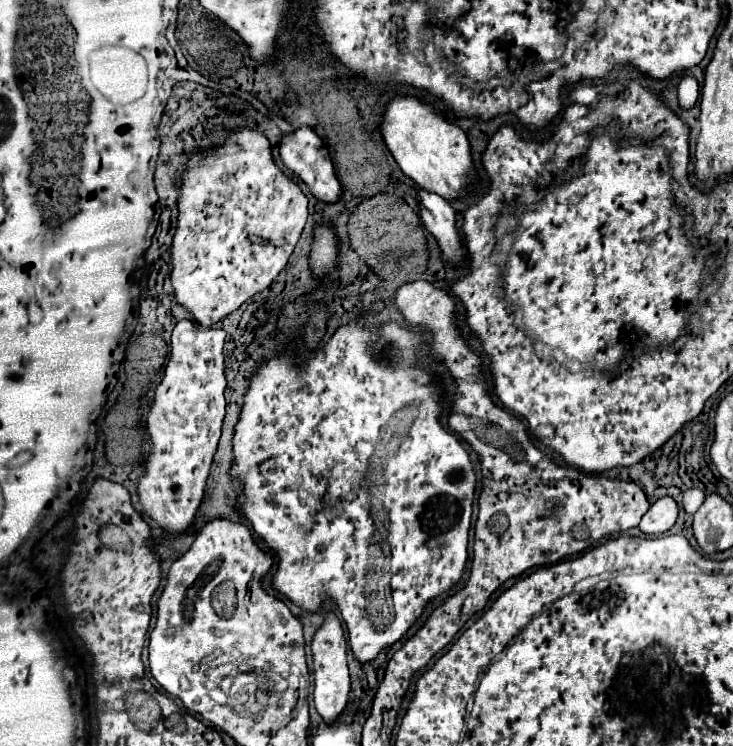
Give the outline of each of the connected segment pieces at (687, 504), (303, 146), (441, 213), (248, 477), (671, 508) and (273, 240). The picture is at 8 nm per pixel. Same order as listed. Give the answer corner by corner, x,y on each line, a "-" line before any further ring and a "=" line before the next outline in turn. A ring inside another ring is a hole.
690,488
690,490
684,492
682,506
684,506
684,510
686,510
688,514
694,514
694,512
700,508
700,504
704,502
704,498
706,498
706,494
704,494
702,490
698,490
698,488
=
300,126
296,128
294,132
290,134
284,134
282,136
282,142
280,142
280,158
282,162
292,170
296,172
312,190
312,194
318,198
318,200
324,200
324,202
336,202
340,198
340,184
334,176
334,166
330,162
330,156
328,156
328,150
322,142
322,138
310,128
310,126
=
418,188
416,200
420,204
420,220
426,226
426,230
438,240
444,260
450,264
458,264
464,258
464,250
460,248
456,216
452,206
442,196
424,188
=
360,322
350,326
340,326
336,334
322,348
308,354
302,366
294,366
290,358
274,358
256,372
256,376
250,380
250,390
244,396
242,414
234,434
234,466
230,472
232,476
244,482
244,492
238,498
240,510
252,522
254,532
260,538
264,538
274,552
278,552
280,562
278,562
278,572
274,574
274,588
306,610
318,610
318,606
322,604
322,596
324,602
332,602
340,610
342,620
348,626
350,646
360,662
376,658
376,654
384,646
390,646
396,640
400,640
406,634
406,630
414,624
414,620
422,614
422,608
428,604
428,600
446,592
452,584
460,580
464,572
464,562
468,559
466,542
470,530
476,474
470,456
462,448
460,440
452,432
440,426
438,392
434,392
434,388
430,386
428,374
424,370
418,370
416,364
416,352
420,344
422,336
418,330
400,328
398,324
388,324
388,326
382,324
376,330
366,328
-
382,480
386,482
386,496
382,496
378,488
380,486
378,482
-
328,506
336,506
336,518
328,514
=
664,496
650,506
650,510
642,516
638,528
644,534
658,536
658,534
666,534
676,524
676,520
678,520
678,504
672,496
=
236,128
222,136
222,142
188,154
178,186
178,222
172,238
172,288
174,300
186,308
194,322
210,328
250,296
268,288
284,270
308,218
308,200
274,162
268,138
258,128

